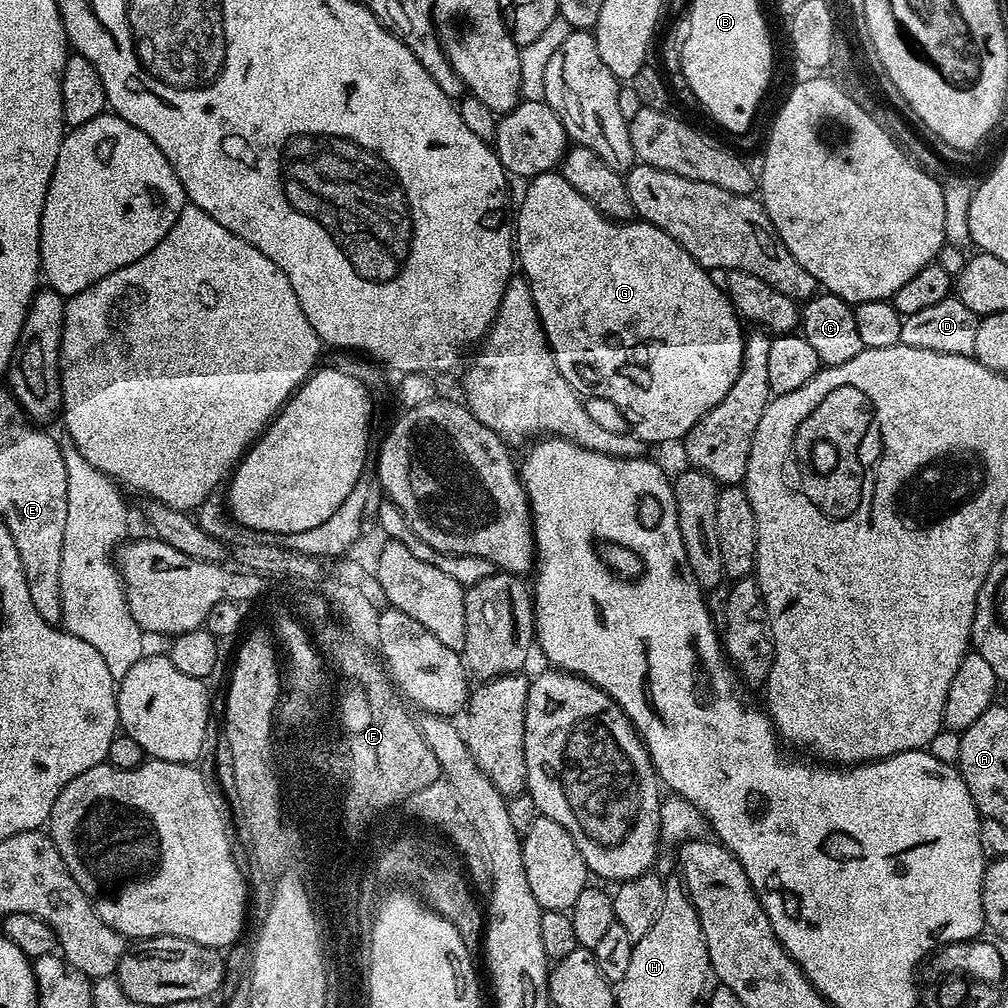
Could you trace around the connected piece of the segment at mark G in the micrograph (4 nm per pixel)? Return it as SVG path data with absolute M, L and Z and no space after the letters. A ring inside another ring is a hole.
M553 170L538 174L537 176L531 177L531 179L527 181L527 184L528 189L525 190L524 197L520 200L520 209L518 209L517 212L514 212L514 256L518 261L519 271L522 273L525 282L530 286L530 294L534 298L534 306L536 307L536 313L540 319L540 325L546 334L548 345L554 354L554 362L558 366L562 378L566 378L566 382L575 390L575 392L579 392L585 397L597 396L598 399L605 400L608 404L613 404L613 406L624 415L625 422L632 427L629 428L631 435L643 440L645 445L652 446L652 444L664 444L667 440L676 440L676 442L683 441L690 429L694 427L696 423L710 411L710 409L714 406L718 406L718 402L722 402L722 398L726 398L726 394L730 394L730 386L734 386L734 382L742 370L746 332L745 329L740 329L740 324L742 325L741 317L738 315L734 305L732 305L731 300L729 300L727 291L725 291L721 285L719 288L719 286L708 277L711 275L709 275L702 265L696 261L682 245L678 242L674 242L674 238L670 238L670 234L666 234L661 228L648 223L647 220L633 218L627 222L621 222L619 220L612 220L609 216L604 216L594 206L590 206L590 202L586 202L586 198L582 198L582 194L578 194L578 190L574 190L574 186L570 186L570 182L566 182L566 178L562 178L559 171Z

